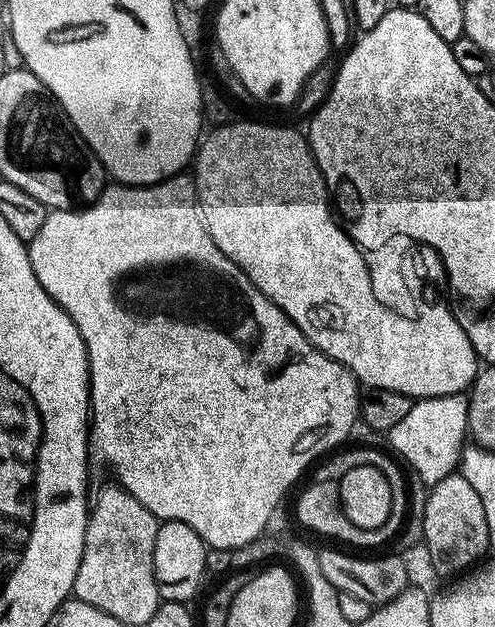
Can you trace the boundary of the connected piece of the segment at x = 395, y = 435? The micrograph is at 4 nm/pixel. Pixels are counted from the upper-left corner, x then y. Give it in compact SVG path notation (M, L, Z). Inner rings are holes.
M464 394L444 395L443 397L435 397L434 399L419 399L414 402L413 408L407 413L407 417L403 417L403 421L399 421L399 425L387 432L387 439L394 447L392 450L396 452L402 460L406 459L410 463L411 471L418 474L426 485L432 485L443 481L443 477L454 474L458 470L457 462L461 459L461 446L464 445L465 439L467 443L467 432L469 430L469 400Z

